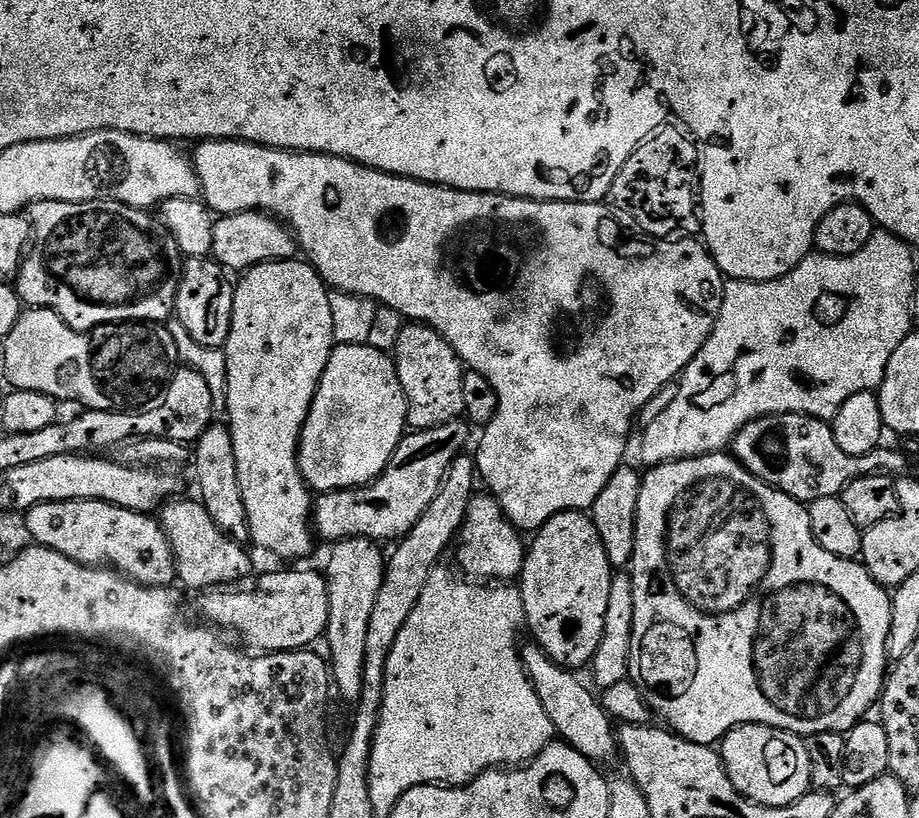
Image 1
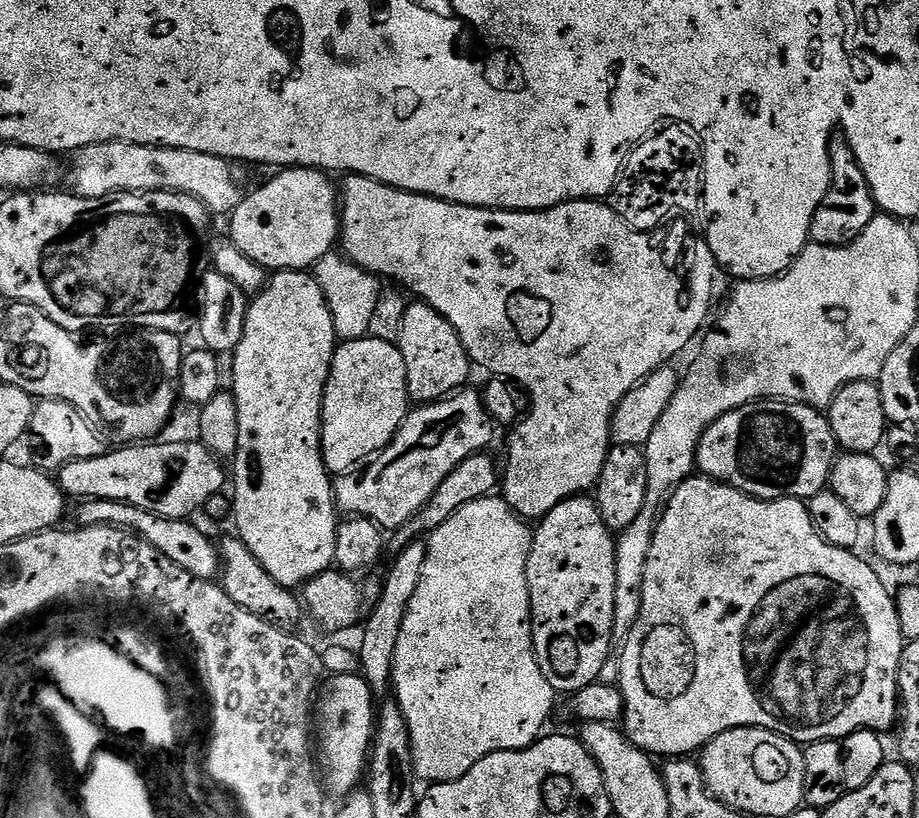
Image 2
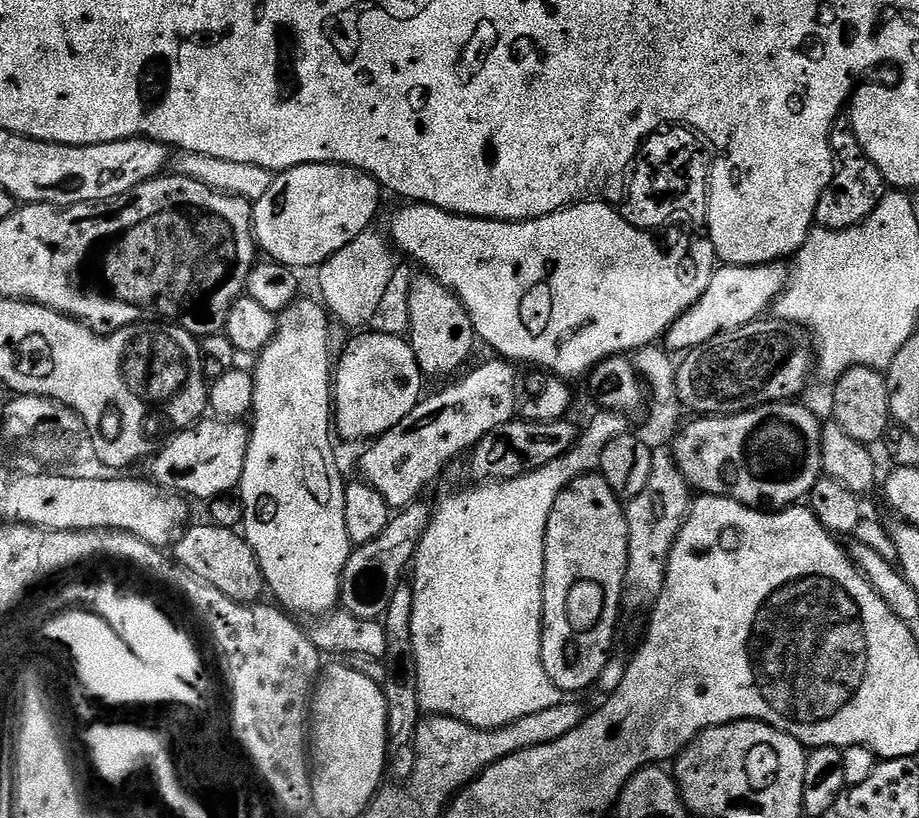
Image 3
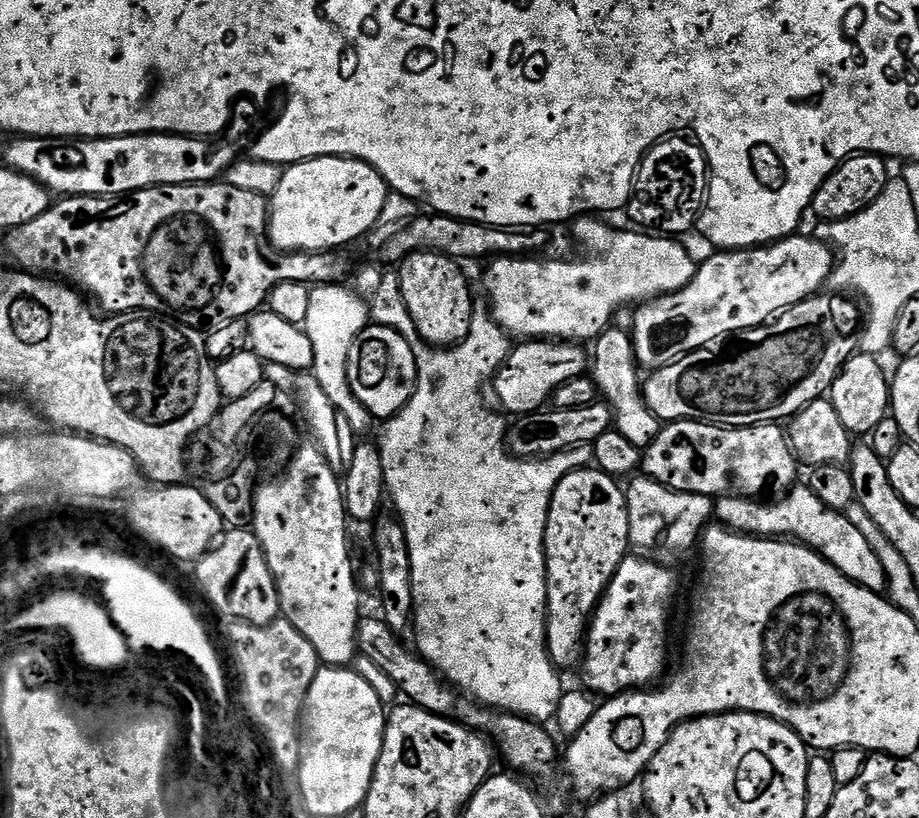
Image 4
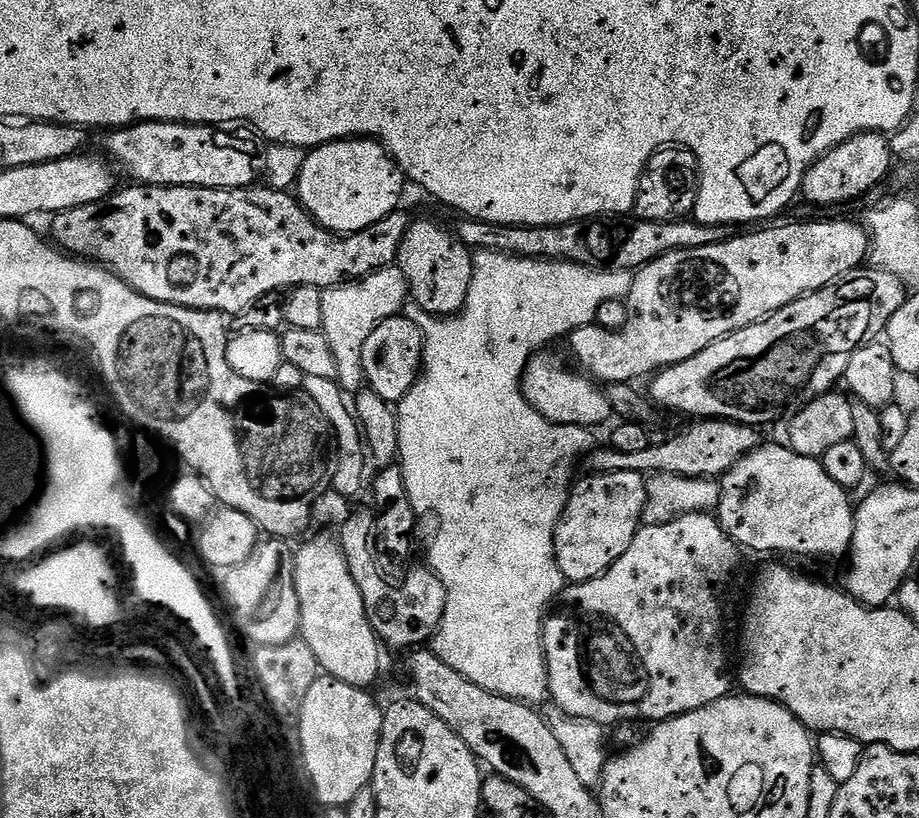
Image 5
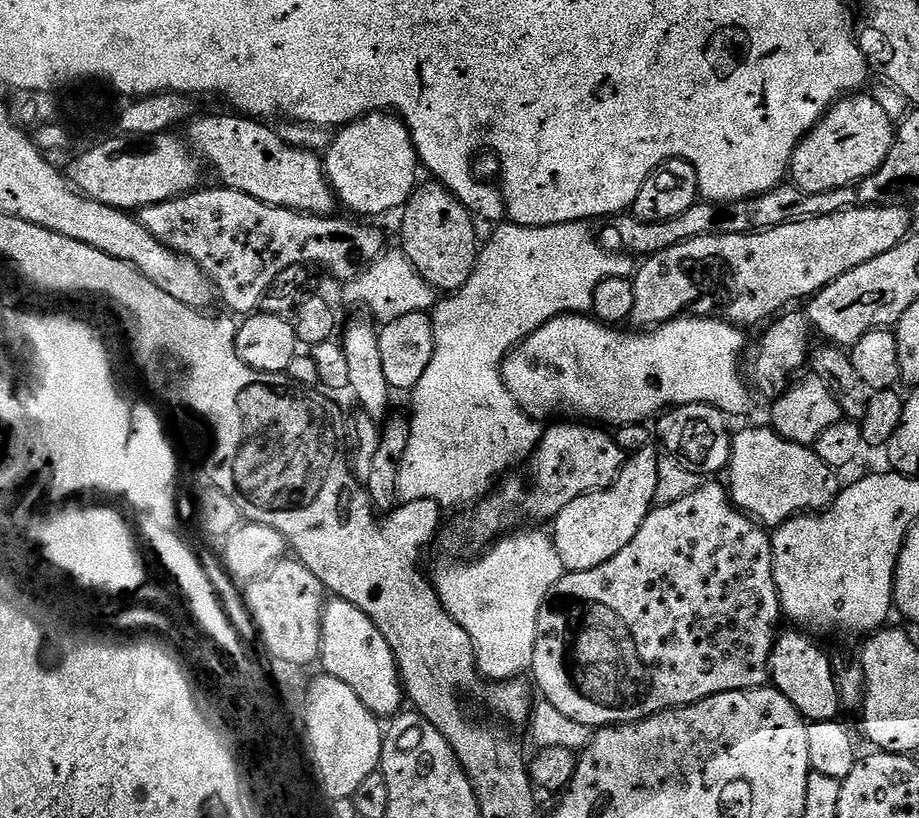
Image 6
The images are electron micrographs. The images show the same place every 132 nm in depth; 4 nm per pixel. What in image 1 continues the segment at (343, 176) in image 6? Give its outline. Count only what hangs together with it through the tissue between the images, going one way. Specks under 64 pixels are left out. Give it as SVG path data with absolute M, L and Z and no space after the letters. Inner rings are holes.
M239 212L229 216L220 216L216 220L210 256L225 270L243 273L257 266L267 266L275 260L291 260L297 252L298 245L295 235L271 214Z

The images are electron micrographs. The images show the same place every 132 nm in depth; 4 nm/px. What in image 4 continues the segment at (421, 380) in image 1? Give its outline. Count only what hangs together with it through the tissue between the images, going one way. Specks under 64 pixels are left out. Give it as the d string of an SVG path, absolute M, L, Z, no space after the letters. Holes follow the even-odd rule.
M430 251L412 252L398 265L402 296L425 345L451 348L453 344L461 344L470 334L474 315L472 288L460 268L463 267L451 256Z

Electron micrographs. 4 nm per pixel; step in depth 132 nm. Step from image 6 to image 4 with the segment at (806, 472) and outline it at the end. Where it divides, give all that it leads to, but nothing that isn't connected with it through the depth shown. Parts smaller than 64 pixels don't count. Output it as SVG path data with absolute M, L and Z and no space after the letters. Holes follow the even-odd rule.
M796 486L787 494L773 499L772 504L763 504L760 498L749 498L739 494L725 494L715 501L714 516L719 523L733 532L742 532L750 536L769 538L791 538L826 558L846 578L871 592L883 593L887 589L887 574L882 562L870 548L866 537L858 526L854 526L843 512L835 512L826 502L806 486Z

